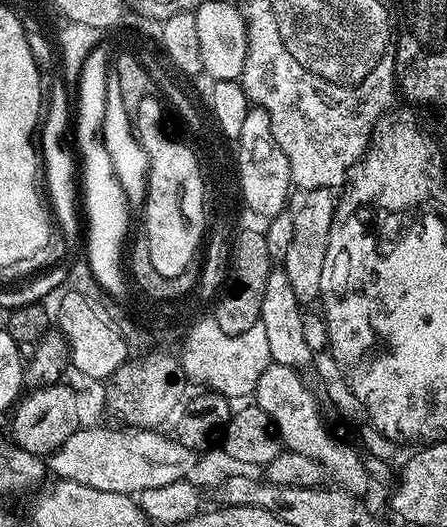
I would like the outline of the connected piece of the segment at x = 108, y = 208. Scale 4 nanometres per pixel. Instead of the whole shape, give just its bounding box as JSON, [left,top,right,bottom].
[76,52,126,287]

